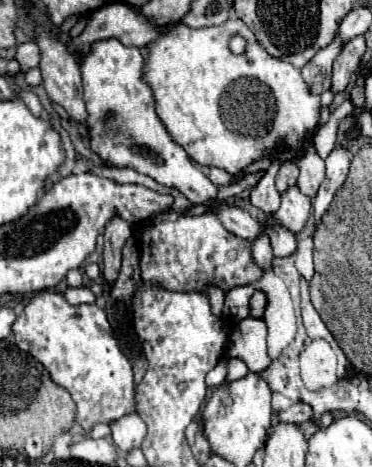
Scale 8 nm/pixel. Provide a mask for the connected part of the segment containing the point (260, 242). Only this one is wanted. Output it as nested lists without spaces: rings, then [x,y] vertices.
[[[261,234],[261,236],[253,242],[253,252],[251,252],[251,254],[253,254],[255,264],[257,264],[261,270],[265,270],[265,272],[272,270],[274,254],[271,244],[269,244],[267,234]]]

